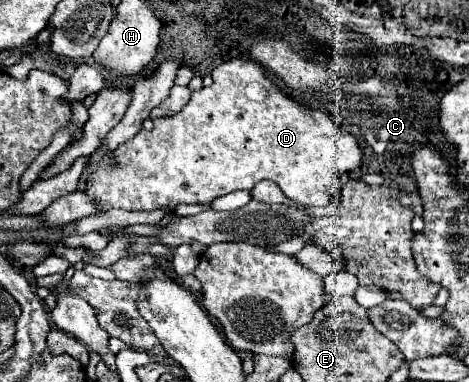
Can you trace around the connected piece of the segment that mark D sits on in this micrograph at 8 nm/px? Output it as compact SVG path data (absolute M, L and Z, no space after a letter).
M230 59L222 65L218 65L214 71L212 71L212 79L214 83L210 87L204 87L200 91L194 91L188 105L172 115L172 117L162 117L162 119L154 119L154 129L152 131L138 131L138 135L134 135L134 139L130 139L128 143L122 143L122 147L118 147L112 157L116 159L116 167L112 169L100 169L96 171L94 175L90 175L88 179L88 189L86 193L96 201L96 207L100 211L108 211L108 209L126 209L126 211L154 211L154 209L160 209L160 207L176 207L180 203L212 203L216 197L222 197L222 195L228 195L232 191L238 191L238 189L246 189L250 191L258 181L262 179L270 179L274 181L288 199L296 201L296 203L302 203L302 205L326 205L330 201L330 195L328 195L328 187L336 183L338 175L342 173L350 173L354 171L358 165L360 165L360 159L362 159L362 151L356 143L356 139L338 129L332 119L324 113L324 111L318 111L318 109L310 109L306 105L300 105L296 103L294 99L290 99L286 93L282 93L268 77L266 77L266 69L260 65L260 63L254 63L250 59Z

